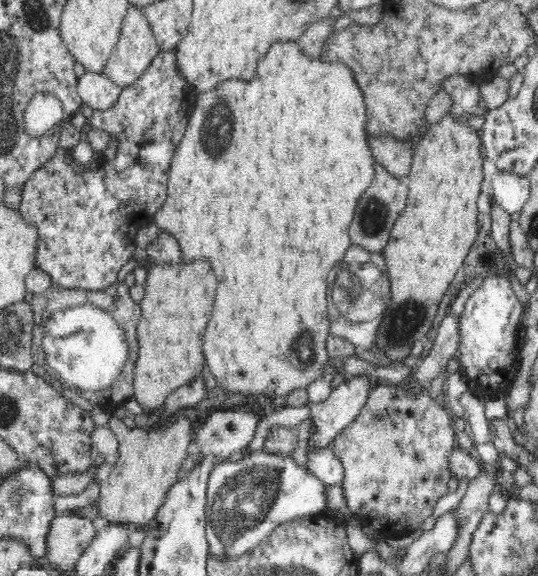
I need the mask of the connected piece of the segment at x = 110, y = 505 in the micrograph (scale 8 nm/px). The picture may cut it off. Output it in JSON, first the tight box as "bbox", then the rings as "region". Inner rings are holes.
{"bbox":[99,416,191,529],"region":[[[178,416],[174,422],[162,428],[140,428],[128,430],[122,436],[116,436],[118,441],[118,460],[108,479],[99,484],[100,520],[127,524],[131,529],[148,524],[156,518],[158,510],[164,502],[168,490],[178,480],[179,468],[188,455],[188,444],[191,439],[190,420]]]}

